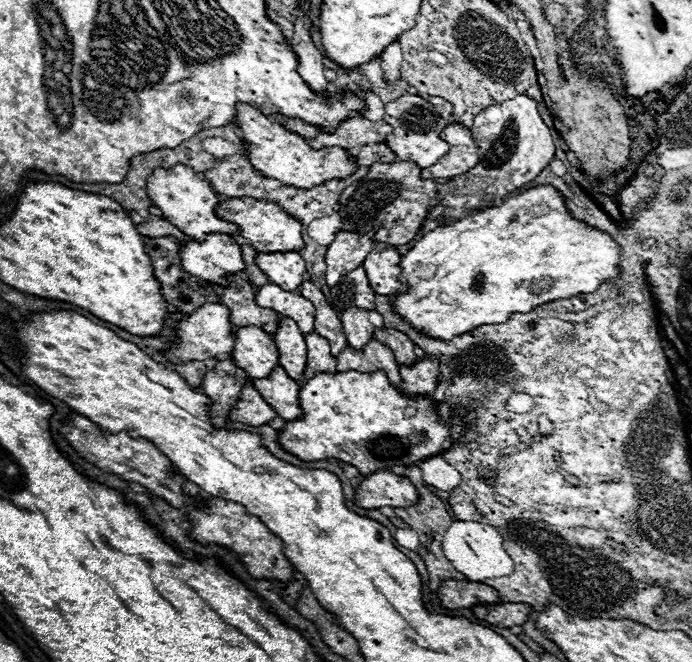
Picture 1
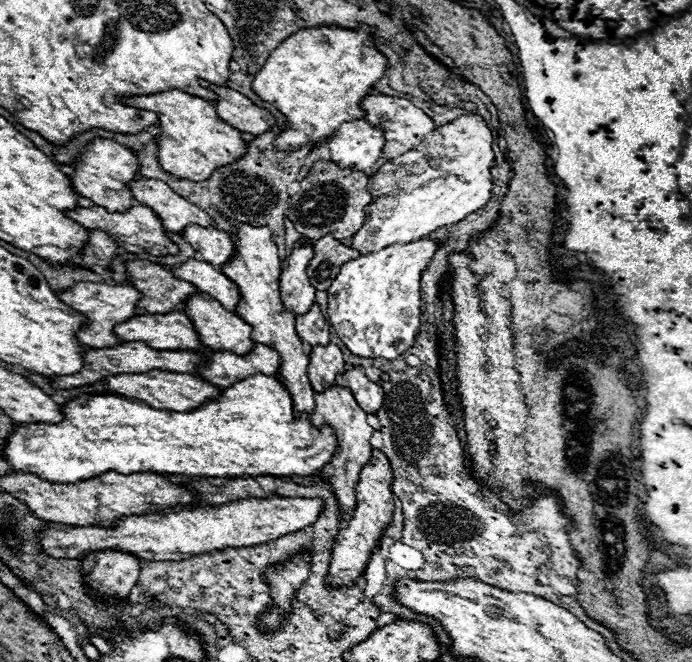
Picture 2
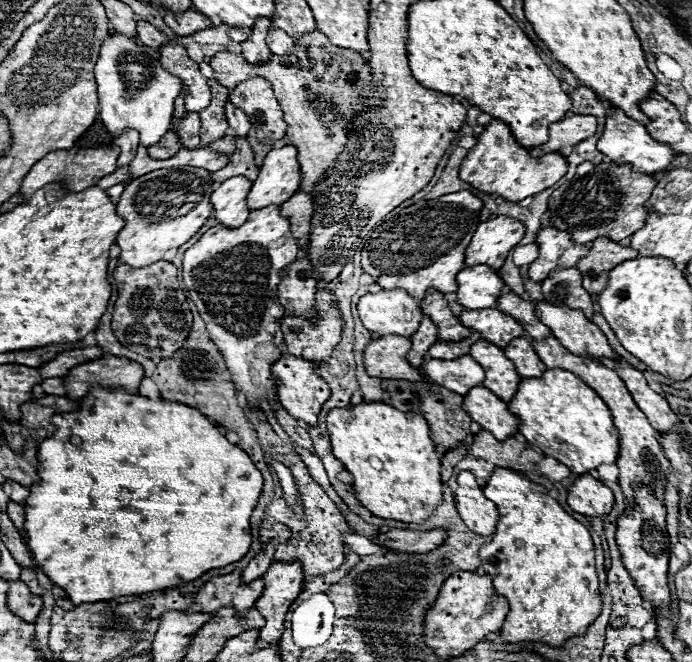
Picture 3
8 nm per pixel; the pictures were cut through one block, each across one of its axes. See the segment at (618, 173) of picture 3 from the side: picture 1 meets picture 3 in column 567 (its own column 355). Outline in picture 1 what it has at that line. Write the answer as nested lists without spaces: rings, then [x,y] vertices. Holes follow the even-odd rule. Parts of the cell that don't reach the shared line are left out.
[[[392,162],[392,164],[376,164],[370,168],[368,176],[362,182],[348,186],[340,196],[338,214],[342,216],[342,230],[348,232],[370,232],[382,226],[376,234],[376,242],[386,242],[390,246],[402,246],[414,240],[420,232],[422,222],[426,220],[430,208],[436,204],[438,182],[422,180],[420,168],[414,162]]]

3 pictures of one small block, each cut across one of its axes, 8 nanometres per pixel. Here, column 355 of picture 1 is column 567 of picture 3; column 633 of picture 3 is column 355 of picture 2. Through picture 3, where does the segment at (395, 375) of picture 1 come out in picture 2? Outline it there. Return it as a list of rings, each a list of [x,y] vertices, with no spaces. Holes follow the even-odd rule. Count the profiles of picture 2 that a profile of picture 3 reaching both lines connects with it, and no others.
[[[326,386],[324,392],[316,394],[316,406],[314,406],[314,412],[312,412],[310,418],[312,418],[314,426],[330,424],[338,434],[340,448],[338,448],[336,456],[332,458],[332,462],[328,462],[322,468],[322,474],[332,476],[328,486],[334,490],[342,514],[348,514],[356,506],[356,484],[358,484],[358,478],[360,478],[360,470],[372,458],[370,438],[374,434],[374,428],[366,422],[366,412],[358,406],[354,394],[350,390],[346,390],[344,386]]]

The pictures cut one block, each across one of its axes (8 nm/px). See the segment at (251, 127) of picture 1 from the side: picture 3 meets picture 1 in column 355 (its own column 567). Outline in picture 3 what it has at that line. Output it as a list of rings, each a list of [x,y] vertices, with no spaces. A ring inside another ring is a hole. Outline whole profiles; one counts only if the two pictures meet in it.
[[[492,120],[492,124],[484,128],[484,132],[478,136],[478,144],[470,148],[468,158],[460,166],[460,178],[464,178],[464,182],[470,182],[474,188],[486,194],[496,194],[512,202],[520,202],[528,196],[534,196],[550,188],[566,172],[568,172],[568,162],[560,152],[544,154],[540,158],[530,156],[530,150],[520,146],[512,130],[500,120]]]

